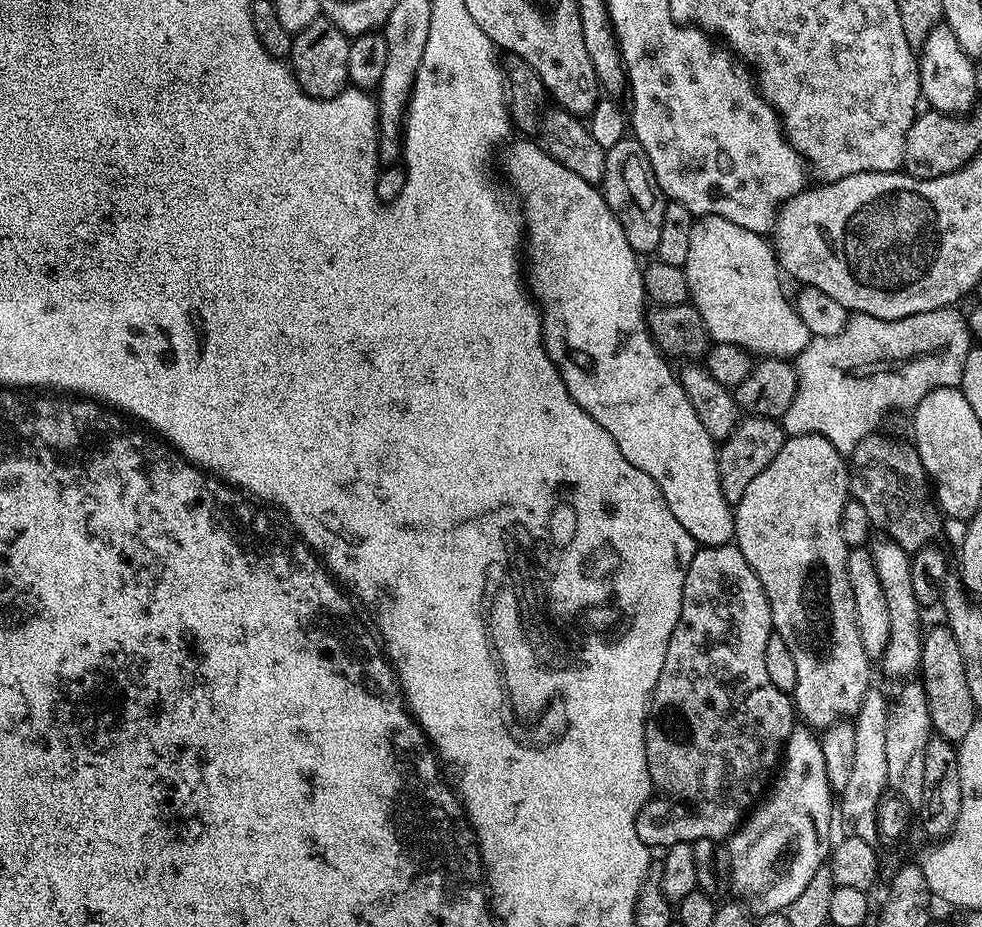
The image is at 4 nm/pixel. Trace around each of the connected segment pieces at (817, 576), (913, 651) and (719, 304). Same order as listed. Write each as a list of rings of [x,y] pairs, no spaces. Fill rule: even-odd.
[[[797,436],[785,439],[782,450],[774,454],[774,462],[750,482],[746,494],[742,494],[740,501],[734,505],[734,515],[736,518],[736,535],[734,543],[742,550],[742,558],[746,558],[748,565],[754,570],[758,582],[762,582],[766,598],[770,602],[772,611],[772,627],[775,635],[780,636],[786,642],[790,654],[794,658],[794,666],[798,670],[798,682],[794,693],[794,708],[808,725],[816,730],[823,730],[831,727],[832,724],[839,724],[845,718],[855,717],[857,710],[862,706],[862,698],[866,690],[870,687],[868,680],[872,676],[870,661],[866,650],[862,650],[862,638],[858,638],[858,626],[856,625],[856,615],[854,614],[854,594],[850,590],[850,578],[848,577],[848,553],[850,551],[846,542],[842,542],[842,506],[850,499],[850,468],[845,457],[835,446],[821,436]]]
[[[880,538],[876,545],[871,545],[872,561],[878,570],[878,582],[882,582],[882,594],[886,594],[886,606],[890,609],[890,638],[882,657],[892,672],[915,673],[920,666],[920,651],[922,650],[922,627],[920,615],[922,609],[918,598],[914,598],[914,582],[912,581],[912,562],[909,553],[893,540]]]
[[[721,216],[693,219],[690,255],[686,258],[683,269],[690,303],[698,310],[698,314],[702,314],[702,322],[715,343],[738,345],[760,358],[795,358],[812,340],[810,330],[806,330],[806,322],[802,322],[789,298],[787,300],[784,297],[784,288],[780,285],[782,269],[776,258],[775,247],[757,232],[746,230]]]

